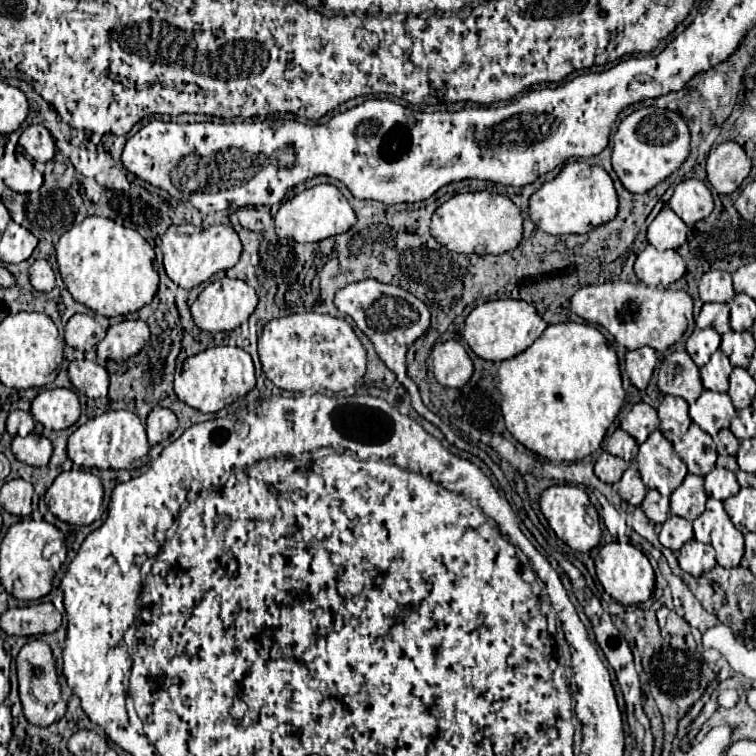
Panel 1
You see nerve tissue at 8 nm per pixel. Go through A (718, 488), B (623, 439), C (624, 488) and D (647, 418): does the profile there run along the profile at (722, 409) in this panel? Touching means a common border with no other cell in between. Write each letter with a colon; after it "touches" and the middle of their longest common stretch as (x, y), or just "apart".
A: apart
B: apart
C: apart
D: apart

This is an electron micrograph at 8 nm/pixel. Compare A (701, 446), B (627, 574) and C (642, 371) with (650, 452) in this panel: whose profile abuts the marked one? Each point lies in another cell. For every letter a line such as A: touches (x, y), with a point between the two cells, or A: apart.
A: touches (680, 458)
B: apart
C: apart

